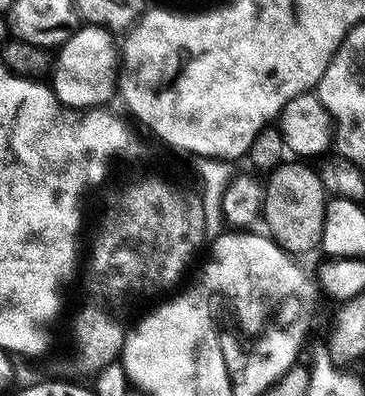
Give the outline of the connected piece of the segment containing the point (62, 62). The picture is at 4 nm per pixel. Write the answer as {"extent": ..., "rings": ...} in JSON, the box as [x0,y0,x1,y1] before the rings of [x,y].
{"extent":[51,23,119,109],"rings":[[[88,23],[82,24],[76,31],[71,35],[71,39],[67,39],[65,42],[60,45],[60,47],[56,50],[55,53],[55,64],[51,69],[51,78],[53,77],[53,81],[51,80],[51,88],[53,94],[57,96],[57,98],[61,101],[62,105],[68,105],[70,109],[96,109],[98,107],[105,107],[110,104],[109,100],[112,97],[115,97],[115,94],[119,89],[119,45],[115,40],[113,42],[114,34],[110,32],[108,29],[101,28],[100,25],[90,25]]]}

